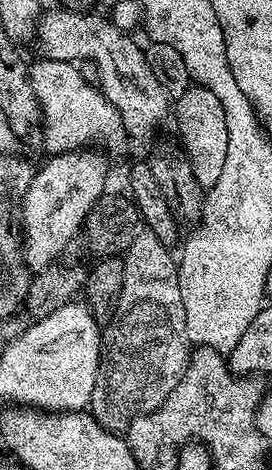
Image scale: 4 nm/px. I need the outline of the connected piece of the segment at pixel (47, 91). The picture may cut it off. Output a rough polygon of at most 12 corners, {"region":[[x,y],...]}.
{"region":[[38,58],[29,80],[50,156],[126,142],[80,66]]}

